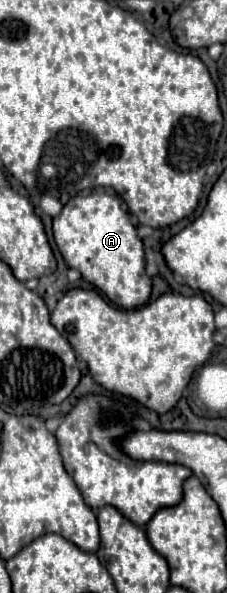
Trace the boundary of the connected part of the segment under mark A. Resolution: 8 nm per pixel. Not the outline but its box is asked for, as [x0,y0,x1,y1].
[53,194,151,308]

